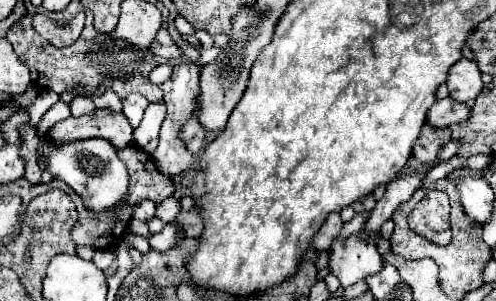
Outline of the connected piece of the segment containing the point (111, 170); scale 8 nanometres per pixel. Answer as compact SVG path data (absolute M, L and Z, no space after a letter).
M25 123L19 129L19 153L25 161L25 179L33 184L40 183L43 169L39 167L39 157L45 159L45 169L53 175L53 179L65 181L81 199L83 203L95 211L109 211L115 209L117 203L125 200L128 194L129 175L127 167L119 157L113 145L103 139L89 139L89 141L69 141L65 145L55 145L49 141L47 133L39 133L37 125Z

